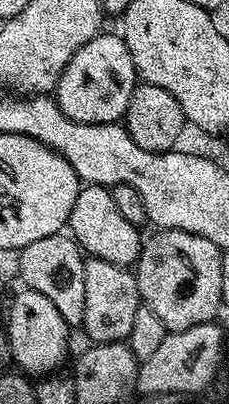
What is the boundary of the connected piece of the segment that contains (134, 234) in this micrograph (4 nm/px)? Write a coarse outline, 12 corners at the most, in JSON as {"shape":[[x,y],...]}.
{"shape":[[81,185],[67,229],[85,255],[131,267],[141,231],[109,187]]}

